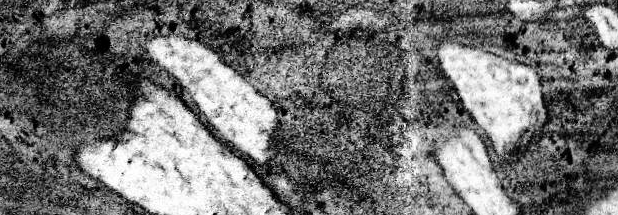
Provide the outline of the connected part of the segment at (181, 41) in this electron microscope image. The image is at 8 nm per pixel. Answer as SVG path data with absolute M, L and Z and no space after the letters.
M157 35L147 39L143 49L153 63L173 75L177 83L191 95L207 123L223 137L225 143L243 155L249 155L259 165L265 165L269 159L273 159L271 145L279 133L279 119L273 103L235 69L231 69L211 47L185 35Z

